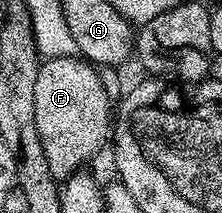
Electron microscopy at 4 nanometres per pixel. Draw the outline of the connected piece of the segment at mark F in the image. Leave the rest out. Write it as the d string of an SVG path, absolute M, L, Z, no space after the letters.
M75 56L56 57L55 59L46 59L45 62L39 66L38 76L36 77L36 129L40 133L40 141L44 145L44 157L48 159L48 169L52 171L55 179L65 181L70 178L76 171L83 170L87 166L86 162L101 149L102 146L107 146L108 136L112 131L112 98L105 92L102 84L102 77L99 70L92 66L84 59Z

